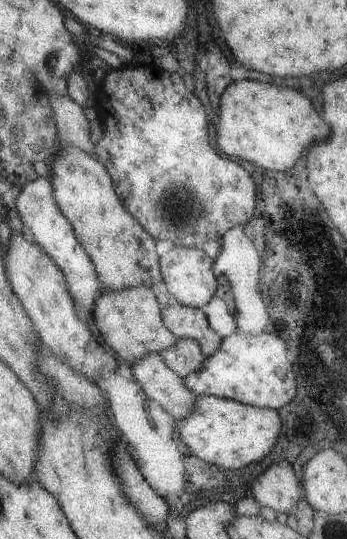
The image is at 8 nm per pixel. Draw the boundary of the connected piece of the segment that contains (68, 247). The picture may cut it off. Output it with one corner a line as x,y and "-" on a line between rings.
37,177
18,194
16,209
25,225
26,231
44,251
51,256
62,268
66,275
70,292
76,306
85,311
88,319
93,318
97,291
101,281
96,270
95,262
91,259
83,244
78,240
71,220
61,211
55,199
55,188
49,177

